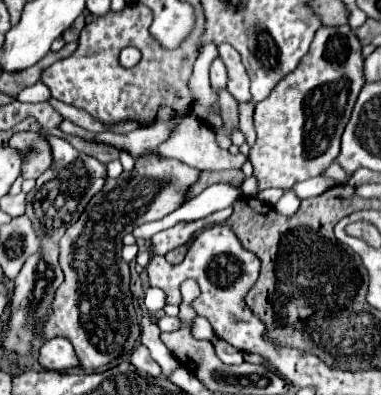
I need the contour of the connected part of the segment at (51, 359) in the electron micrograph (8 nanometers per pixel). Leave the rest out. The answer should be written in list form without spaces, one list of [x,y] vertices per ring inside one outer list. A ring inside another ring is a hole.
[[[56,337],[45,341],[39,349],[39,363],[45,369],[61,371],[61,369],[79,369],[79,357],[71,347],[71,341],[64,337]]]

